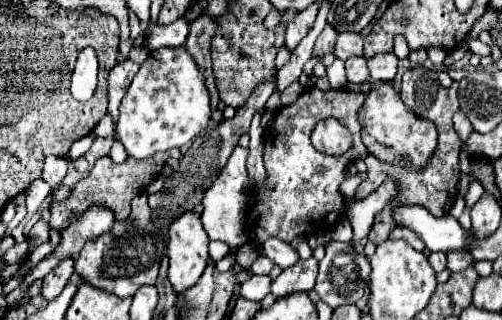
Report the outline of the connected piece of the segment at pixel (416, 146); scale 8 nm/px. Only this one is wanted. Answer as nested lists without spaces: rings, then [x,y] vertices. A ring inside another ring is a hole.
[[[378,83],[366,95],[366,101],[360,111],[362,123],[362,141],[368,147],[368,153],[380,161],[392,165],[408,165],[414,171],[422,171],[434,155],[438,143],[438,129],[428,119],[418,117],[408,105],[400,99],[400,93],[390,83]]]

